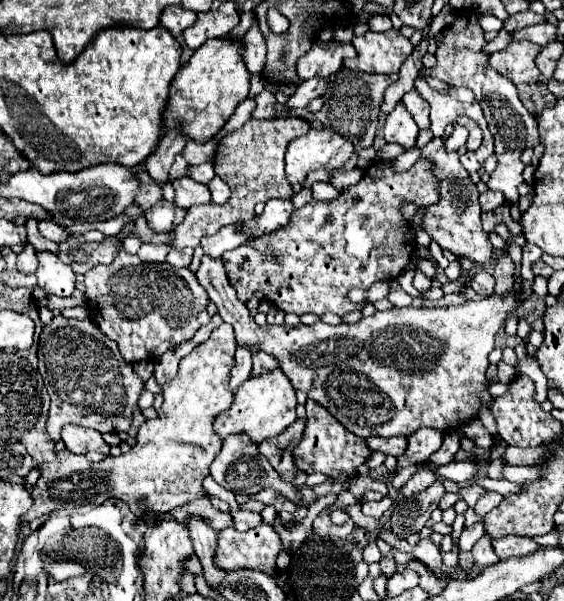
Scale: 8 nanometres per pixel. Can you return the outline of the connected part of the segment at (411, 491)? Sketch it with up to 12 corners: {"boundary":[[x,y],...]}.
{"boundary":[[418,471],[402,493],[416,495],[436,483],[432,471]]}

